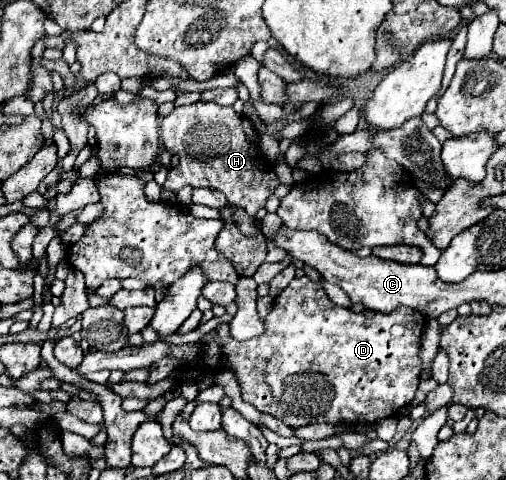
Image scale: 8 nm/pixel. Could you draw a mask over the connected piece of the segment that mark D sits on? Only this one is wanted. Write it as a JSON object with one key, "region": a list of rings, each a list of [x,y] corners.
{"region":[[[302,276],[302,278],[294,278],[290,282],[290,286],[274,298],[274,306],[270,310],[270,314],[264,318],[264,334],[254,338],[254,340],[246,340],[246,342],[240,342],[240,340],[234,340],[230,338],[226,344],[224,340],[218,338],[218,330],[212,330],[208,334],[204,334],[198,344],[206,346],[210,342],[218,342],[220,350],[222,350],[222,358],[218,362],[218,366],[215,369],[206,365],[202,359],[188,362],[180,367],[179,376],[168,377],[172,382],[178,381],[196,381],[204,373],[209,371],[217,372],[218,370],[232,370],[240,382],[240,390],[242,390],[242,398],[246,402],[250,402],[252,406],[256,406],[256,410],[260,410],[262,414],[272,414],[276,418],[280,418],[286,426],[290,428],[300,428],[300,426],[306,426],[306,424],[318,424],[318,422],[332,422],[332,424],[372,424],[372,422],[378,422],[382,418],[390,418],[394,416],[398,410],[406,408],[414,394],[416,394],[416,388],[418,388],[418,382],[420,382],[420,358],[418,358],[418,352],[420,352],[420,336],[422,336],[422,330],[424,330],[424,316],[412,308],[396,308],[396,312],[390,312],[390,314],[382,314],[382,312],[374,312],[374,310],[364,310],[360,314],[348,310],[348,308],[342,308],[342,306],[336,306],[334,302],[330,302],[330,298],[326,296],[324,288],[320,282],[312,282],[308,280],[308,276]]]}

